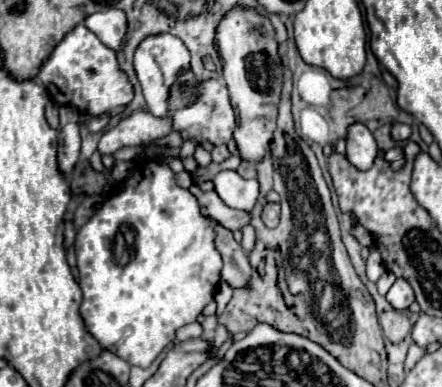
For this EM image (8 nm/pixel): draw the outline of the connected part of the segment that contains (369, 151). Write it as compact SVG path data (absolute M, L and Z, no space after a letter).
M362 122L350 124L346 130L346 156L348 156L348 160L360 170L368 170L372 166L376 154L378 154L378 146L376 146L372 132Z

